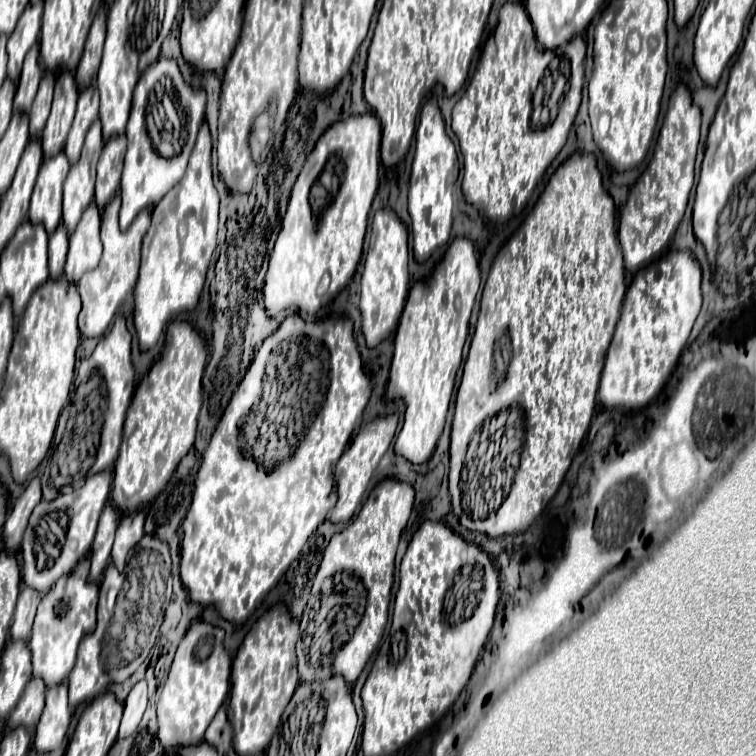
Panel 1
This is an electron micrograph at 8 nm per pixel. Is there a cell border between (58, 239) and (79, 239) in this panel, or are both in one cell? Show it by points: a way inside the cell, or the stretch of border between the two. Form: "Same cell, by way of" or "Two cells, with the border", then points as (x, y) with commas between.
Two cells, with the border (64, 275), (64, 266), (66, 263), (66, 256), (68, 253), (68, 238), (70, 234)

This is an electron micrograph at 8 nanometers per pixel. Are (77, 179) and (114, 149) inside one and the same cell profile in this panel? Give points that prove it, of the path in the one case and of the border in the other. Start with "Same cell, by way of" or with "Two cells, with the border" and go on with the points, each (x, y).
Two cells, with the border (94, 200), (96, 168), (105, 141)

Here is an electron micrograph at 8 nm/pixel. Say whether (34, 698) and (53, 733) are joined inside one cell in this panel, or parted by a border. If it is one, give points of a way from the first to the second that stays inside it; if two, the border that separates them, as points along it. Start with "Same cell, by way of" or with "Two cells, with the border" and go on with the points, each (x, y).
Two cells, with the border (33, 733), (34, 730), (36, 730), (36, 724), (39, 722), (39, 719), (43, 714), (43, 709), (45, 708), (46, 688)

